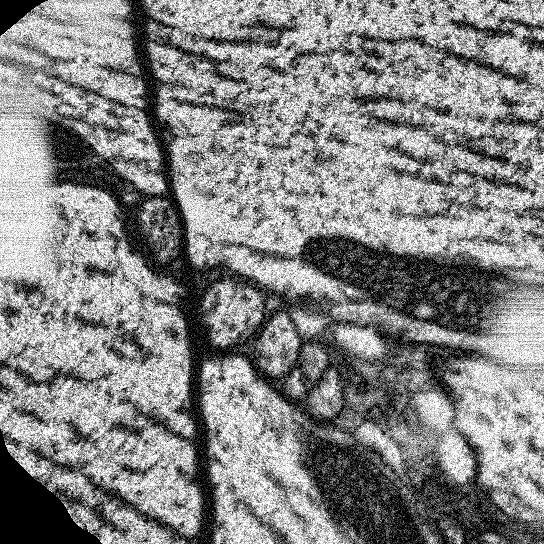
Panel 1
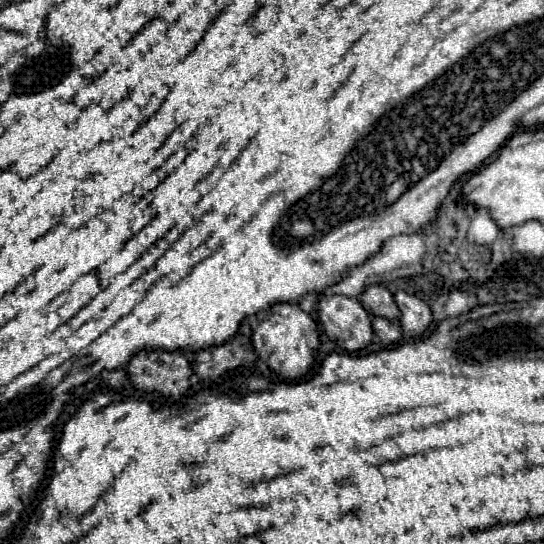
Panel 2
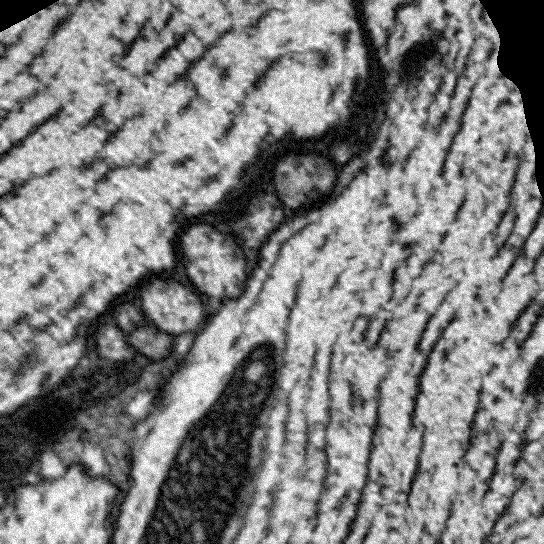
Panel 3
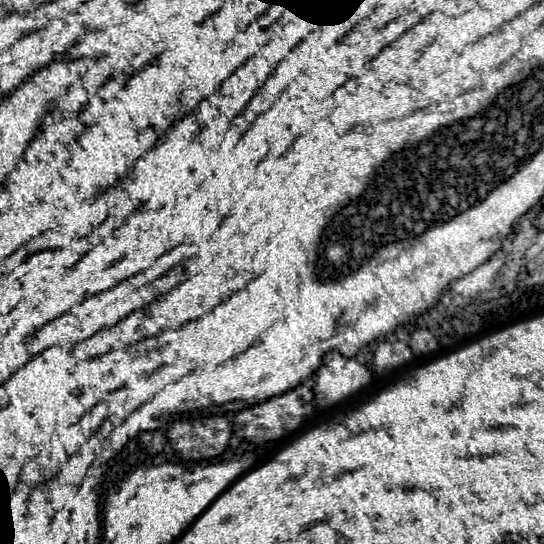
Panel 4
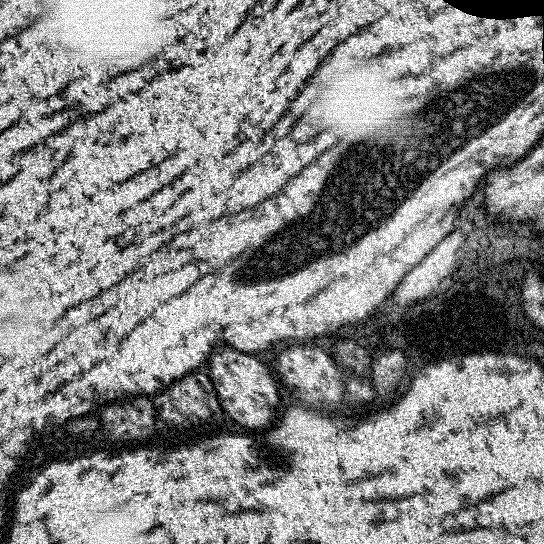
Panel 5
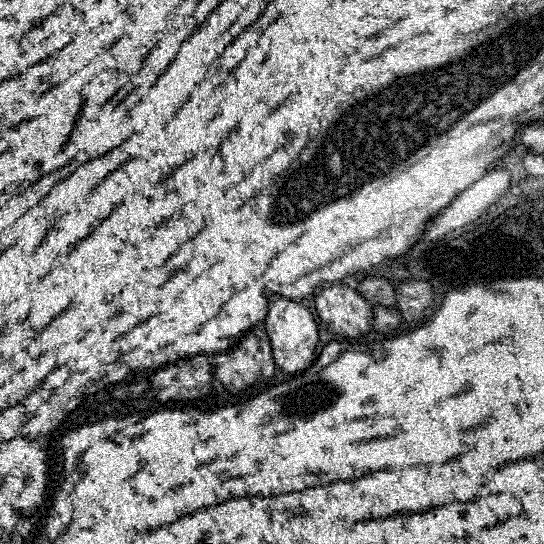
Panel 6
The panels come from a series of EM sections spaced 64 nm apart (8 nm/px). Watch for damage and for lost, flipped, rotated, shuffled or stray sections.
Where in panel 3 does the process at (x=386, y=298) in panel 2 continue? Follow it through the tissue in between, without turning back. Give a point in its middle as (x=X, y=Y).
(x=147, y=340)

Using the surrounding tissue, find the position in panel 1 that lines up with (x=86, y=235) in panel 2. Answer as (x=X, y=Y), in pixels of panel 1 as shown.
(x=192, y=98)

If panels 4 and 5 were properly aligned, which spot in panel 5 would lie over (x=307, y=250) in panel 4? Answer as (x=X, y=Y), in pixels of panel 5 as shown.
(x=232, y=259)

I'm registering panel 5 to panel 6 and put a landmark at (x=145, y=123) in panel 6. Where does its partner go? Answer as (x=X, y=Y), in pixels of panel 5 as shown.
(x=123, y=177)

